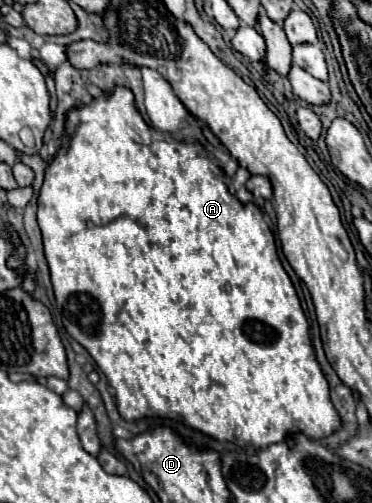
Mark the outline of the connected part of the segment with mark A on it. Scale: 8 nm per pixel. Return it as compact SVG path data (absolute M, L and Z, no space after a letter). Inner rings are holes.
M117 87L113 89L111 93L105 93L103 97L95 97L89 105L81 105L73 111L67 113L67 119L65 119L65 127L67 123L75 123L79 121L79 125L75 127L75 133L71 135L69 139L69 145L61 151L55 153L55 157L51 159L51 163L47 165L45 169L45 181L41 185L41 191L39 191L39 199L37 199L37 221L39 221L39 227L41 227L41 233L43 233L43 247L45 247L45 259L49 263L49 271L51 271L51 283L53 283L53 291L55 291L55 301L57 305L61 307L63 311L63 325L67 329L67 333L77 341L81 343L89 355L95 359L95 363L99 365L99 369L105 373L109 385L113 387L115 391L115 397L117 397L117 407L119 407L119 413L121 417L125 417L127 421L133 421L133 419L139 419L139 417L165 417L165 419L173 419L173 421L183 421L185 425L193 427L193 429L199 429L215 439L221 439L221 441L233 441L237 445L253 445L257 449L261 447L267 447L267 445L273 445L273 443L279 443L279 441L285 441L287 433L295 433L295 431L301 431L305 433L307 437L311 439L321 439L333 431L339 429L339 415L329 399L329 385L327 385L327 379L323 377L321 373L321 367L315 359L315 351L311 347L311 339L309 339L309 323L303 309L299 297L297 297L297 291L287 275L287 271L283 269L279 257L277 257L277 247L275 247L275 237L271 233L271 229L267 227L267 223L263 221L263 215L259 211L259 207L255 205L241 205L237 201L237 197L233 197L225 185L225 177L223 177L223 171L209 159L203 155L203 147L201 143L187 143L187 141L157 141L153 139L151 131L149 131L149 125L143 121L137 105L135 105L135 97L133 97L133 91L131 89L125 89L125 87Z

